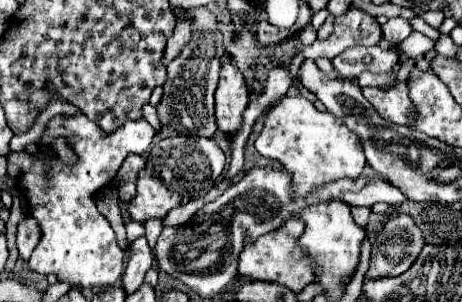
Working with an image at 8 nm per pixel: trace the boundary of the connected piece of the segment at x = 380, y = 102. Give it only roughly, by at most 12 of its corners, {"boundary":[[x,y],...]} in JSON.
{"boundary":[[408,83],[392,89],[362,87],[376,111],[398,125],[414,125],[416,107]]}

